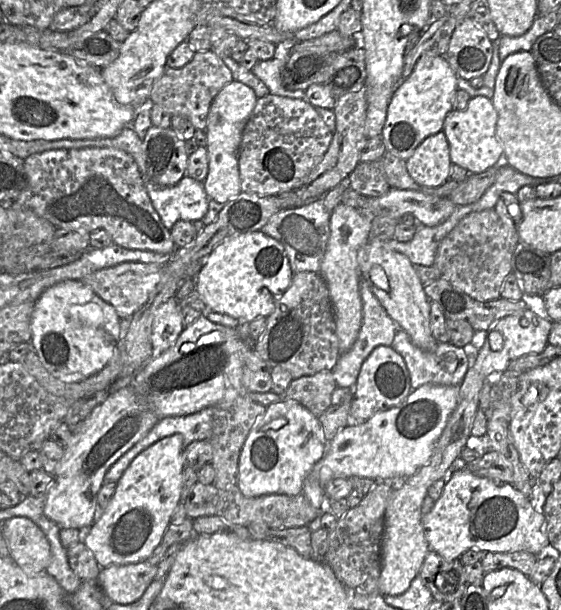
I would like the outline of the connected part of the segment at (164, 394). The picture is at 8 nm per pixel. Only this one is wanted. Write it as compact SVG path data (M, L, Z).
M206 315L184 328L173 346L148 361L133 387L159 419L197 413L207 407L248 395L242 382L245 353L251 346L234 328L215 324Z

